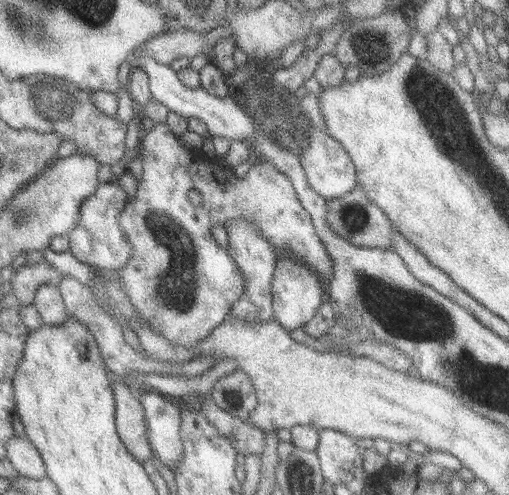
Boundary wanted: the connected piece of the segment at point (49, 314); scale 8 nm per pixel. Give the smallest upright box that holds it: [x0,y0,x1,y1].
[32,285,68,325]

